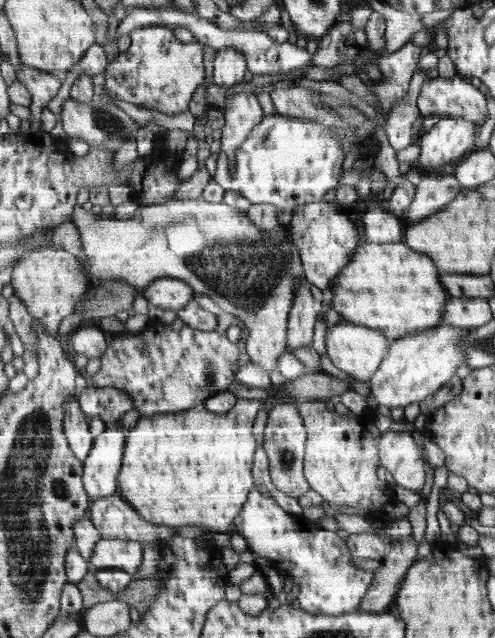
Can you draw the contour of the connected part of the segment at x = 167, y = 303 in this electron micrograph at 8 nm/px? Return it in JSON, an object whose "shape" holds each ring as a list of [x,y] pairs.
{"shape":[[[156,279],[143,290],[149,303],[163,310],[180,312],[194,298],[194,288],[180,279]]]}

